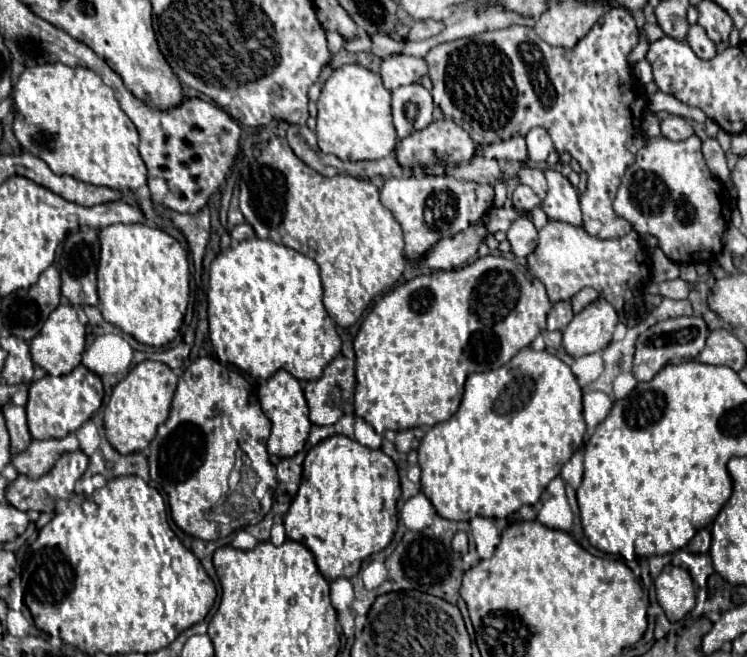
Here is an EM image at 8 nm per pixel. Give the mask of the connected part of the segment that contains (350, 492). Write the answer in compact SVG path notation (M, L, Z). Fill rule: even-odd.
M332 435L312 447L304 459L304 473L298 495L294 497L288 513L284 515L286 537L304 543L316 559L318 571L334 581L338 577L354 577L360 565L372 553L382 551L394 537L398 513L396 501L400 497L400 479L394 461L380 449L368 449L346 435Z

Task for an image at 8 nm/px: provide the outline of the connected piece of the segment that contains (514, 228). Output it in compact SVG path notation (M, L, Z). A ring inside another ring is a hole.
M520 217L516 219L510 229L508 229L508 241L512 247L512 253L516 257L528 257L534 249L536 249L536 239L538 239L538 231L532 225L530 219Z

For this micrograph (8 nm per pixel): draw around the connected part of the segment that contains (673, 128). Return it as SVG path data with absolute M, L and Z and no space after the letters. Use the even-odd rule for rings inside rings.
M670 115L670 117L662 119L660 127L662 127L662 135L668 137L668 139L672 139L672 141L688 139L694 133L692 127L690 127L690 123L684 117L678 117L678 115Z

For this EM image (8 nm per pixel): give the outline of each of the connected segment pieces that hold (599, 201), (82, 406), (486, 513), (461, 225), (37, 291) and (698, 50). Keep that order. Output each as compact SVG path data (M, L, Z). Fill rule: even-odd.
M612 7L604 13L596 25L588 31L584 39L576 43L572 49L552 47L544 43L532 27L516 25L504 27L500 31L484 31L474 39L458 39L450 43L436 45L428 51L428 75L432 79L432 99L434 105L442 111L444 119L452 119L476 143L498 143L508 141L516 135L526 135L532 127L544 127L558 153L568 151L580 167L588 173L588 189L580 197L582 209L582 227L588 235L598 239L618 239L632 231L630 223L618 217L612 211L612 201L616 197L616 189L620 185L620 177L624 175L626 167L634 161L636 151L644 145L644 135L640 131L642 109L646 99L638 93L632 95L632 69L628 65L628 53L638 43L640 31L624 7Z
M78 365L74 371L52 377L46 375L40 381L34 381L28 391L28 427L32 433L32 439L62 439L68 433L76 431L82 423L86 423L102 405L104 387L98 375L88 371L84 365Z
M524 347L500 369L468 375L460 409L452 419L434 425L422 437L417 449L418 465L422 469L422 491L432 499L438 515L450 521L508 517L522 505L534 505L540 499L548 483L558 477L562 465L578 449L584 433L582 389L570 367L548 351Z
M422 175L422 177L390 177L380 189L382 205L396 217L402 227L406 257L420 259L438 239L452 237L480 219L494 207L494 187L460 181L448 175Z
M48 267L36 285L28 289L28 297L12 293L2 299L4 329L10 335L30 341L42 327L42 321L60 303L60 273L56 267Z
M698 23L688 29L686 41L700 59L712 59L716 55L716 45L712 43L712 39L708 39L706 31Z

